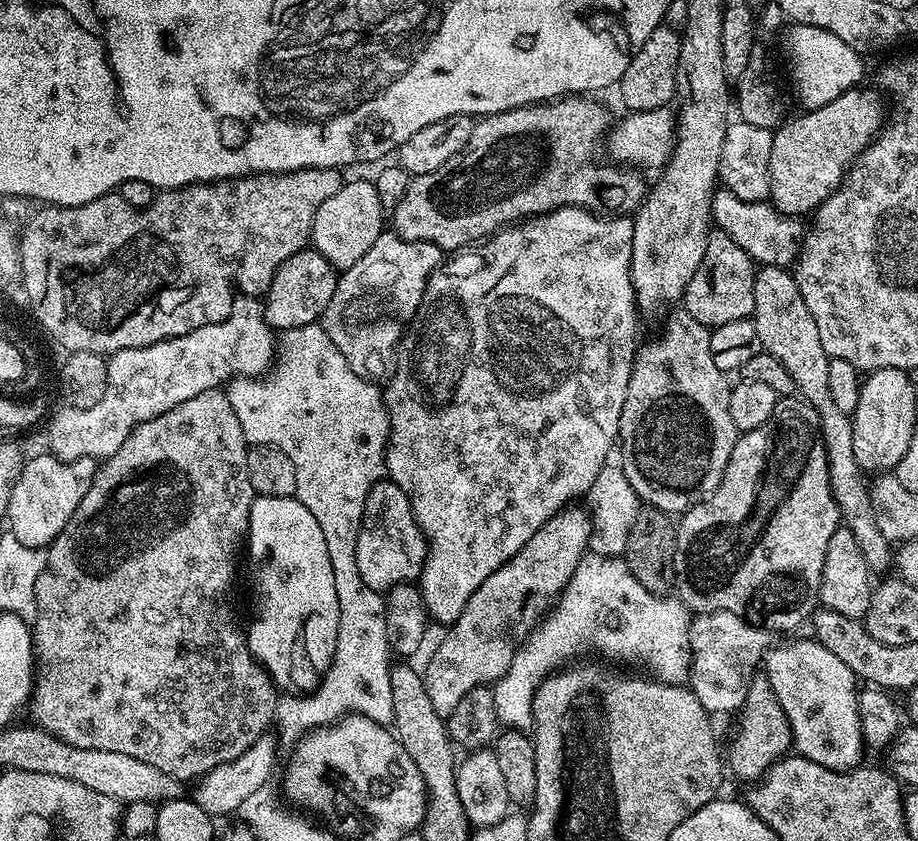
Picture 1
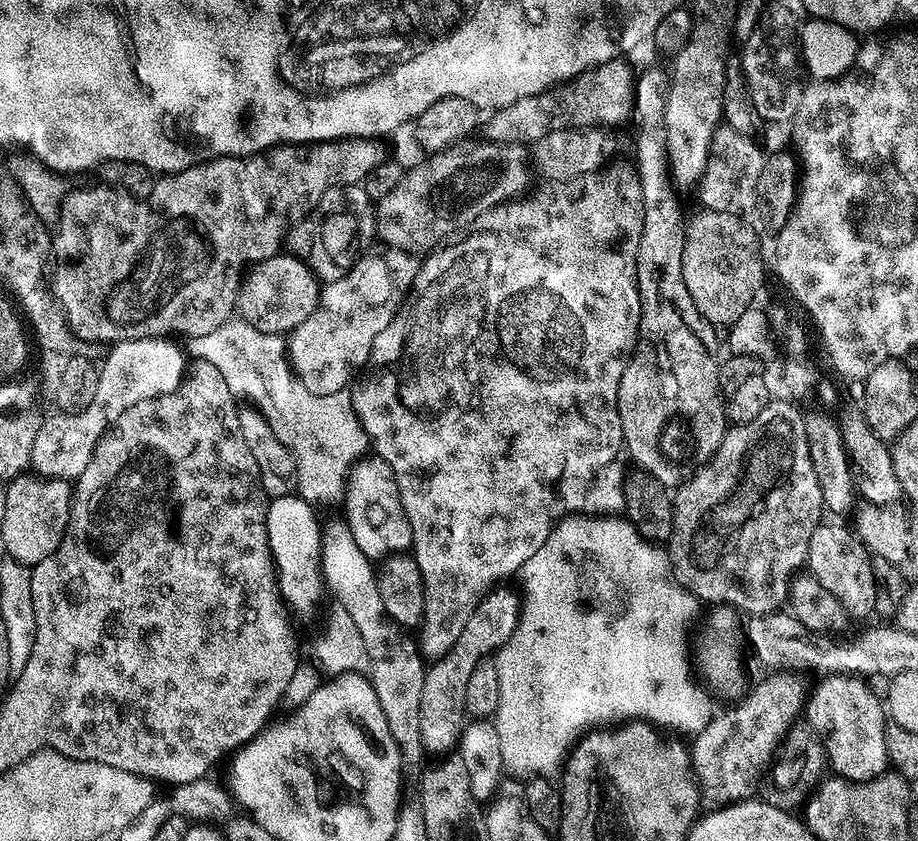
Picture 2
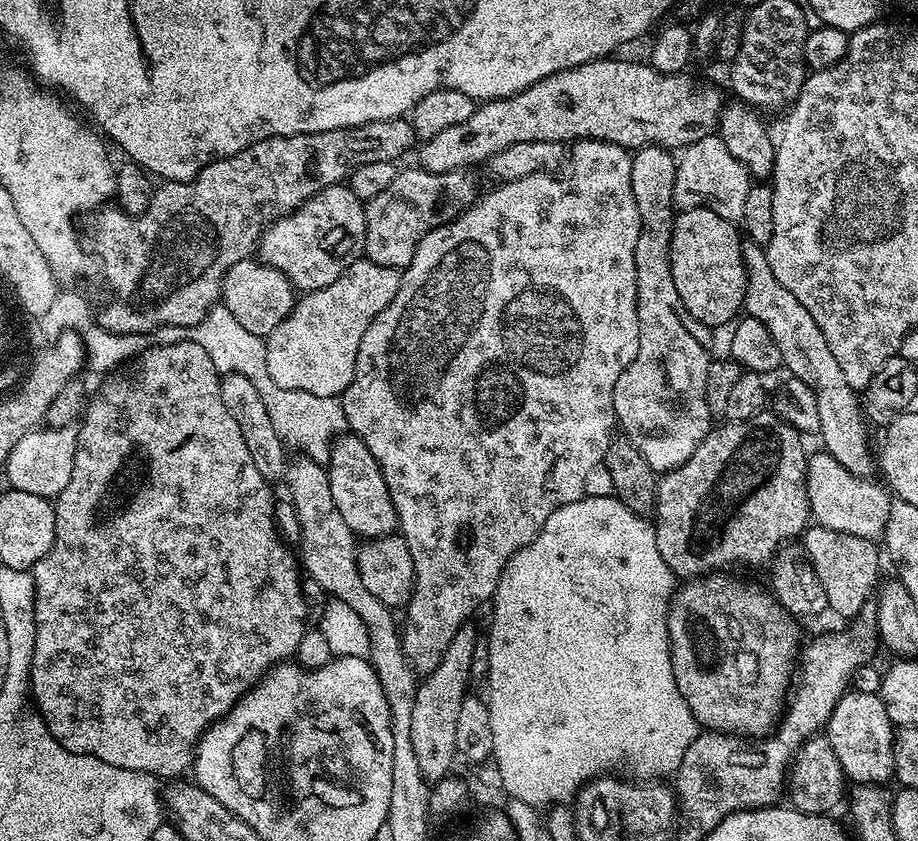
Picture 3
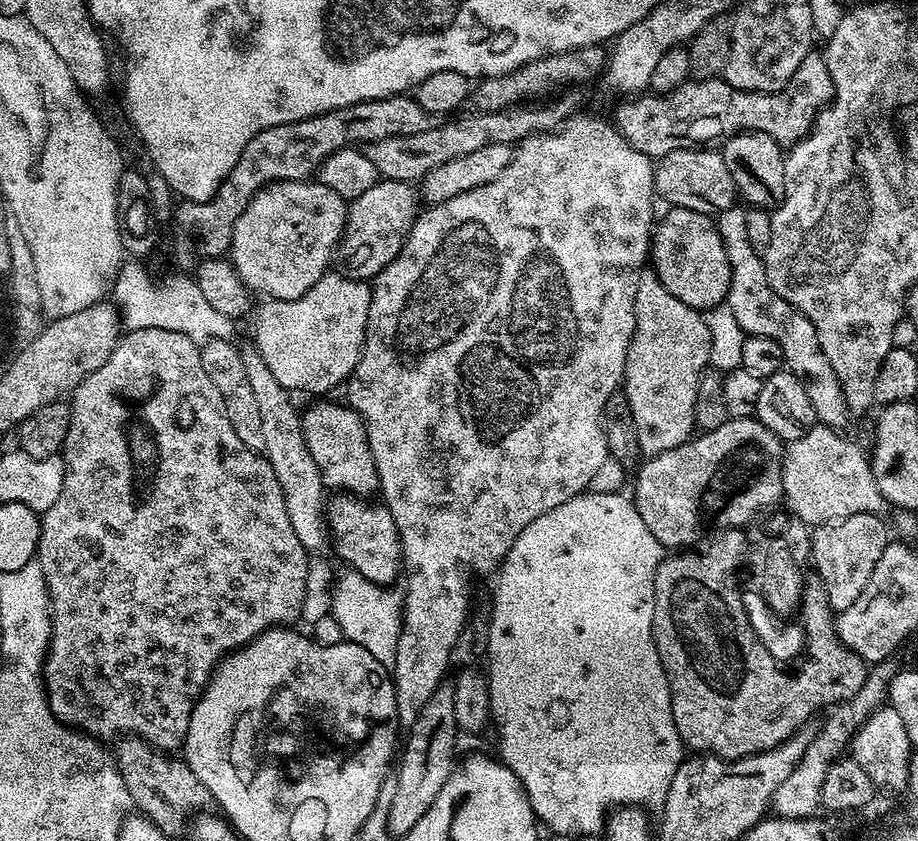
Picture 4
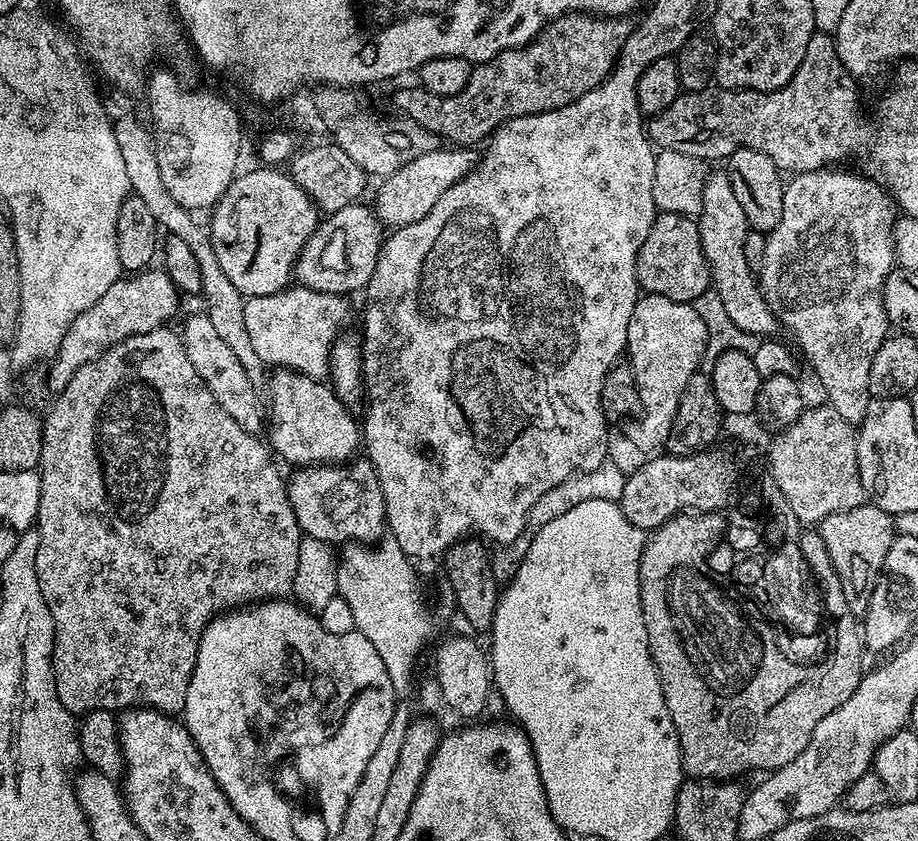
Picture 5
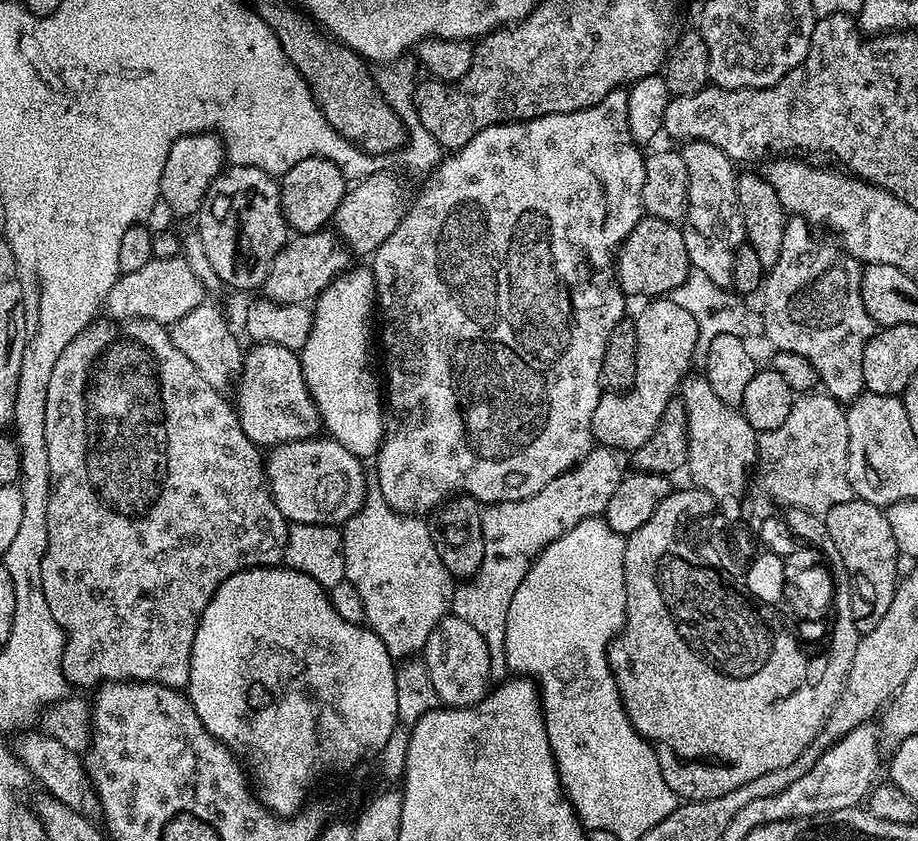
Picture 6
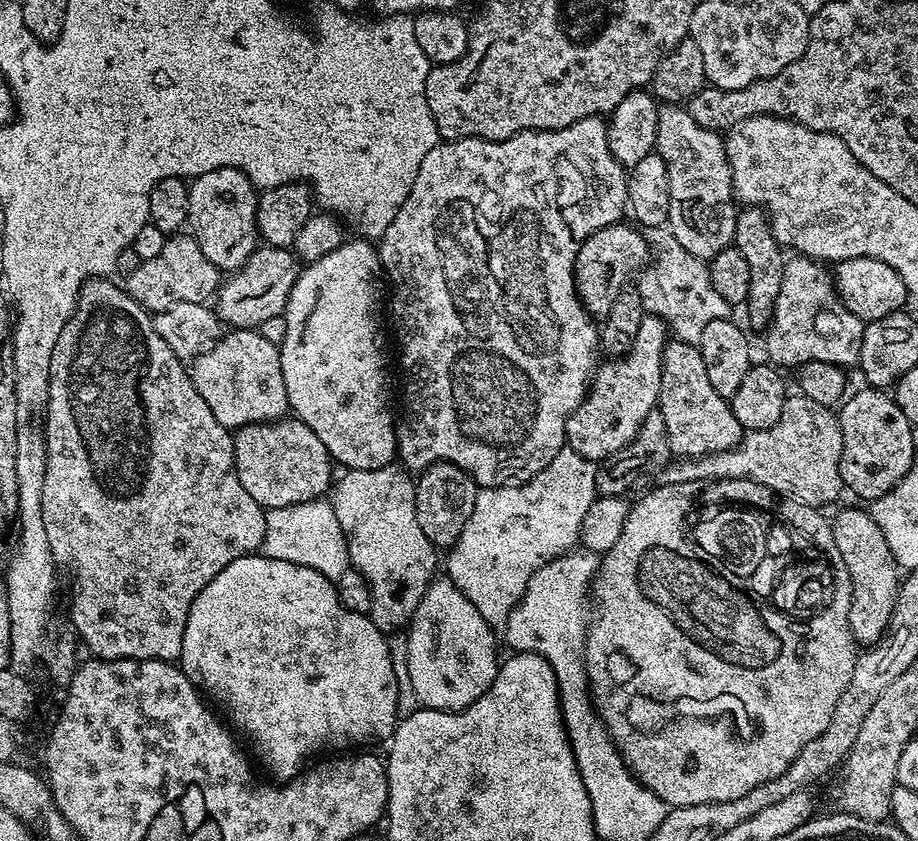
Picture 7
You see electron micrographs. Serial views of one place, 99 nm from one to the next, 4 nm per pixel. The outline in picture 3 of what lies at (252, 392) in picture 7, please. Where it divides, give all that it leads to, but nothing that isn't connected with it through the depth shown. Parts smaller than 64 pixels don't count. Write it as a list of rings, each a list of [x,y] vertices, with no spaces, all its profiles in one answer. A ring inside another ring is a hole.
[[[341,434],[332,442],[332,456],[326,465],[330,491],[346,526],[360,538],[391,536],[397,531],[396,511],[386,478],[366,442],[353,434]]]

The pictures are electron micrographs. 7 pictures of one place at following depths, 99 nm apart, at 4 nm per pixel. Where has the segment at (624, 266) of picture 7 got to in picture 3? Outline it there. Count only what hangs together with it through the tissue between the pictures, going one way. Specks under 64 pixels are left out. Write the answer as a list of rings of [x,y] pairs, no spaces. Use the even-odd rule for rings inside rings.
[[[685,208],[672,221],[670,274],[674,274],[674,290],[678,290],[678,298],[682,298],[686,310],[690,310],[690,314],[694,314],[694,318],[709,330],[735,321],[741,315],[748,281],[743,249],[741,229],[733,221],[718,218],[718,214],[709,208]]]

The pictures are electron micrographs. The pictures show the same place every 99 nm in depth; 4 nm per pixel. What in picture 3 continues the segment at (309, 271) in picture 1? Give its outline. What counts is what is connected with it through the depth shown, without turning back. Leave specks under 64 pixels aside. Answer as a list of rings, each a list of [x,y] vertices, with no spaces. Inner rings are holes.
[[[249,258],[242,262],[234,262],[228,273],[220,281],[220,300],[222,307],[230,310],[234,318],[250,334],[258,334],[267,337],[292,312],[298,299],[297,289],[278,270],[271,268],[269,264],[261,264],[255,259]]]

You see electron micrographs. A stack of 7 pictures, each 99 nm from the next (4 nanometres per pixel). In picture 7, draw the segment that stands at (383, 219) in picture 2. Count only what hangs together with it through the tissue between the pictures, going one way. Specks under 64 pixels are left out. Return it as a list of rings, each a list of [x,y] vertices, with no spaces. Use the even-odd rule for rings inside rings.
[[[267,246],[257,247],[241,268],[237,268],[221,283],[220,291],[214,297],[214,311],[225,325],[233,329],[250,328],[259,329],[266,318],[284,315],[284,307],[290,298],[290,290],[294,290],[294,282],[300,276],[302,269],[301,261],[297,260],[295,252],[287,248],[270,248]]]

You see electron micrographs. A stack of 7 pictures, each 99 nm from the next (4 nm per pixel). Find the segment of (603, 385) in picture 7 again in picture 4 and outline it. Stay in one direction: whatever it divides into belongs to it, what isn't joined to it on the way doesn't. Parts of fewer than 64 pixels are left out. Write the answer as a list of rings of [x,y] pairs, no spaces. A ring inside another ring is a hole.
[[[645,270],[640,276],[638,294],[634,294],[634,314],[636,325],[628,347],[622,391],[634,414],[641,453],[645,457],[657,456],[666,450],[682,446],[693,435],[696,428],[698,382],[705,368],[709,367],[711,336],[703,315],[697,309],[686,306],[686,302],[678,302],[678,298],[674,298],[674,294],[670,294],[670,290],[662,286],[652,270]]]

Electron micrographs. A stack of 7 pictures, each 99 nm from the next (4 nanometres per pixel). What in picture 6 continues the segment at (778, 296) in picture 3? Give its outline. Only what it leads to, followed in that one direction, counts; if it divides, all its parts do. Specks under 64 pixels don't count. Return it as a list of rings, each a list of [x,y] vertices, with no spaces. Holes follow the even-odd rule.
[[[701,140],[687,141],[682,155],[688,167],[688,211],[682,221],[686,254],[695,271],[706,274],[715,286],[731,289],[734,258],[746,242],[736,189],[737,165],[718,146]]]

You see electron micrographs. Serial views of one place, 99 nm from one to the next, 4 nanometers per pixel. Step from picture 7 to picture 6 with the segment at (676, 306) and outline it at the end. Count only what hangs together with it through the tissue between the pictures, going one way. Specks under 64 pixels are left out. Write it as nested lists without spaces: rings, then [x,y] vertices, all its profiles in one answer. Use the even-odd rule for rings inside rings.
[[[698,271],[689,273],[686,282],[670,293],[670,298],[682,307],[682,310],[689,311],[698,322],[700,332],[698,342],[695,343],[695,354],[692,356],[692,365],[695,369],[702,370],[706,364],[706,354],[709,353],[710,344],[720,334],[731,334],[735,337],[742,337],[745,340],[751,338],[761,339],[764,336],[764,316],[759,310],[752,310],[741,301],[737,293],[715,286],[714,282],[707,278],[706,274]]]

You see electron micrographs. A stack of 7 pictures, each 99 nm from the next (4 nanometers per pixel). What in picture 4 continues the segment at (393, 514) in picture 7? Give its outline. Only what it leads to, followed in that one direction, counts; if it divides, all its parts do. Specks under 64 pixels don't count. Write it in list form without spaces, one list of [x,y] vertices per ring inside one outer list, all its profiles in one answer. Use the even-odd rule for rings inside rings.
[[[352,569],[344,572],[333,583],[331,615],[349,643],[370,651],[384,668],[391,670],[403,624],[403,593],[392,586],[372,583]]]

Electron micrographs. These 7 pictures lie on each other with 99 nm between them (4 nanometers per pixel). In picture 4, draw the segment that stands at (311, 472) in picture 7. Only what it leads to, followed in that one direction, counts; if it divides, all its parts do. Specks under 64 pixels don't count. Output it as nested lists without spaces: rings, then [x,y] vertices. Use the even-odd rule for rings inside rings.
[[[336,494],[327,501],[326,521],[330,533],[331,547],[345,560],[347,567],[370,582],[392,586],[402,572],[402,546],[398,526],[394,526],[394,518],[383,503],[369,502],[367,499],[351,494]]]

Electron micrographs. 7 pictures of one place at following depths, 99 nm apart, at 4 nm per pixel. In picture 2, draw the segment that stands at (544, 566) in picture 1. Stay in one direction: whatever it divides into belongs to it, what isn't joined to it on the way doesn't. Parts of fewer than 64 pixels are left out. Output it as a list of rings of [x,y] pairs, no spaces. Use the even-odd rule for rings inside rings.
[[[497,586],[483,596],[474,614],[470,614],[470,619],[466,621],[466,626],[462,626],[462,634],[458,634],[454,646],[450,646],[450,650],[446,650],[439,660],[427,665],[422,682],[421,742],[429,751],[444,752],[457,747],[466,723],[464,695],[470,674],[474,674],[481,660],[487,660],[499,652],[510,634],[514,634],[516,623],[520,620],[521,597],[504,587],[508,586]]]

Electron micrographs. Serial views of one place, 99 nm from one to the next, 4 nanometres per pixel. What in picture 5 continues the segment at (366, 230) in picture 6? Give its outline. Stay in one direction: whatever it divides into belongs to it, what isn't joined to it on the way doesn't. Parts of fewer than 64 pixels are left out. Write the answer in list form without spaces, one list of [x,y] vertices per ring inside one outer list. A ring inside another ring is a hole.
[[[441,146],[430,150],[430,154],[422,154],[422,158],[414,158],[414,162],[406,162],[402,170],[383,177],[379,181],[380,189],[376,192],[374,203],[376,217],[392,230],[418,222],[418,218],[426,218],[434,202],[438,202],[438,198],[442,198],[454,182],[470,174],[470,170],[479,164],[481,153],[476,151],[472,146]]]

